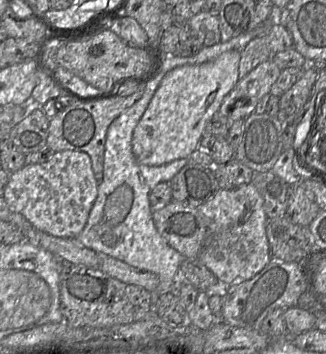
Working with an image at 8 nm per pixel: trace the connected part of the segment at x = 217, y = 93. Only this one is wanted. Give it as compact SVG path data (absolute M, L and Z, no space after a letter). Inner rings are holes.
M230 50L214 60L179 66L164 75L133 132L132 152L140 164L161 166L189 158L199 147L207 123L240 80L240 58L241 51Z

